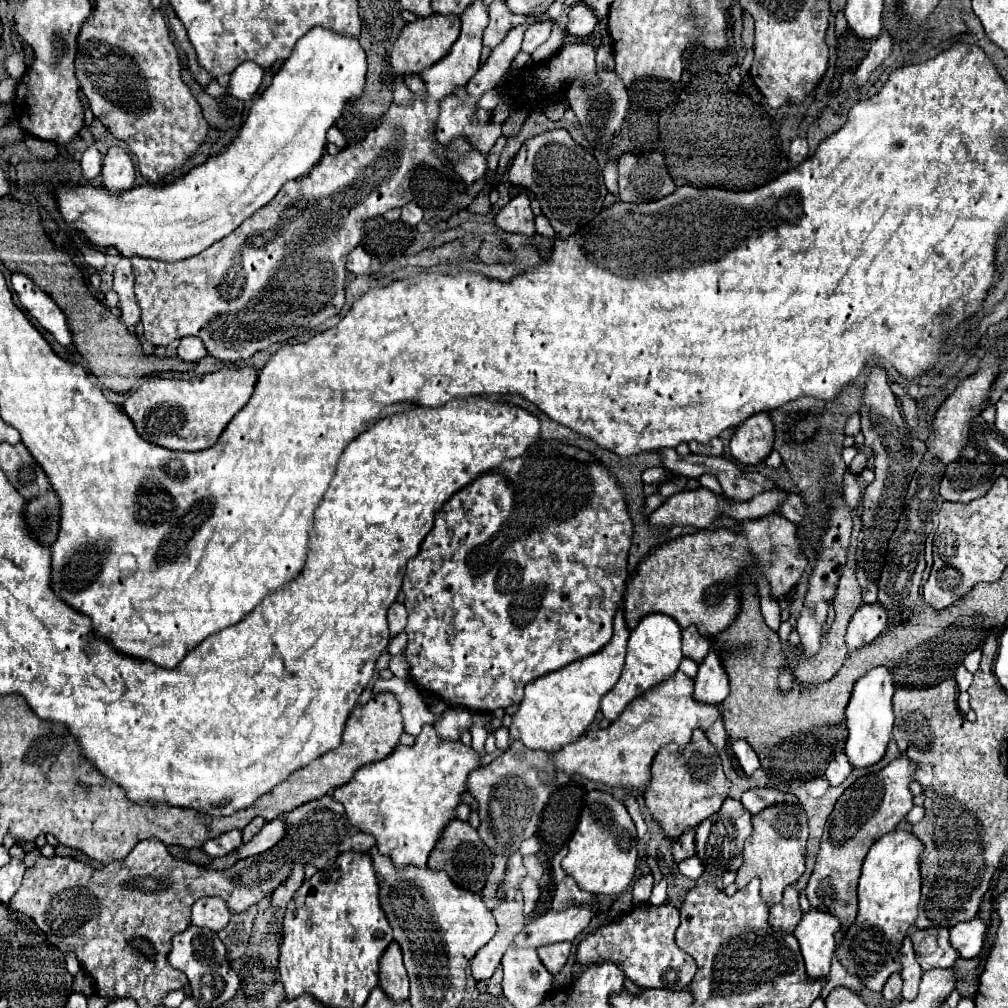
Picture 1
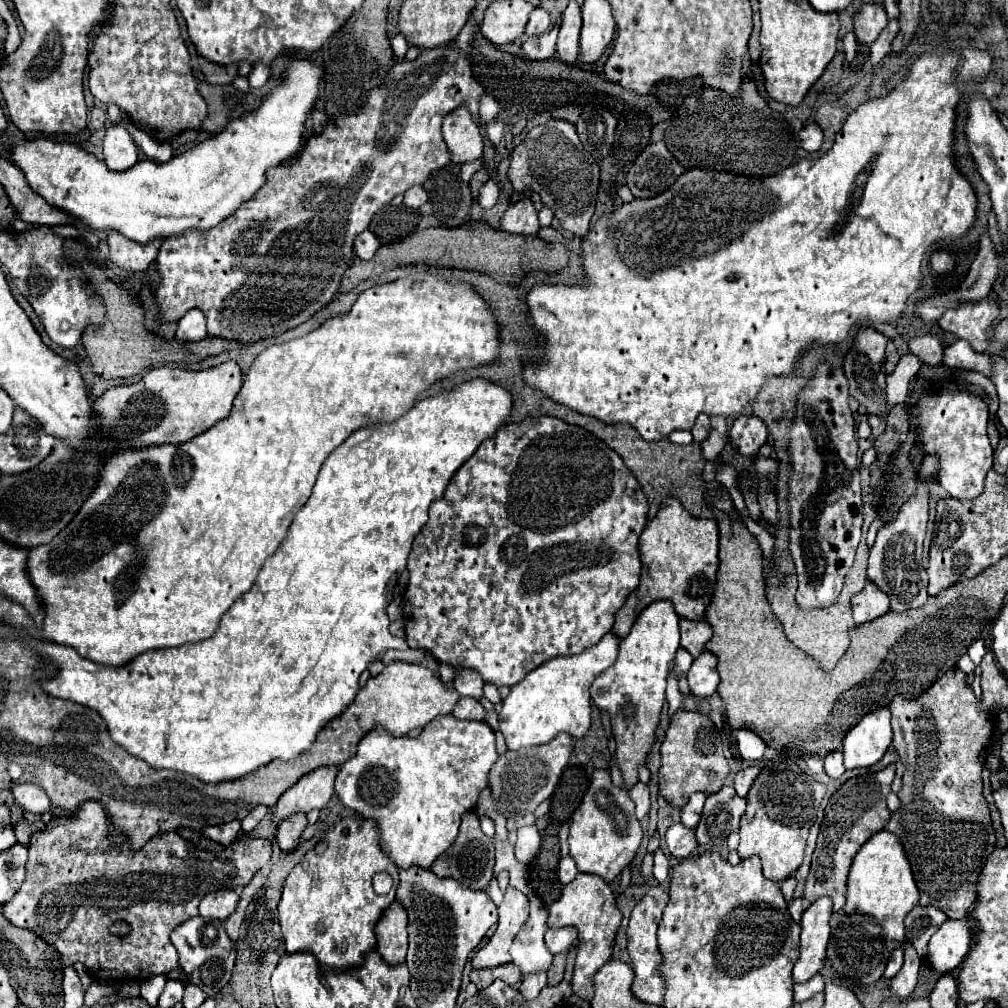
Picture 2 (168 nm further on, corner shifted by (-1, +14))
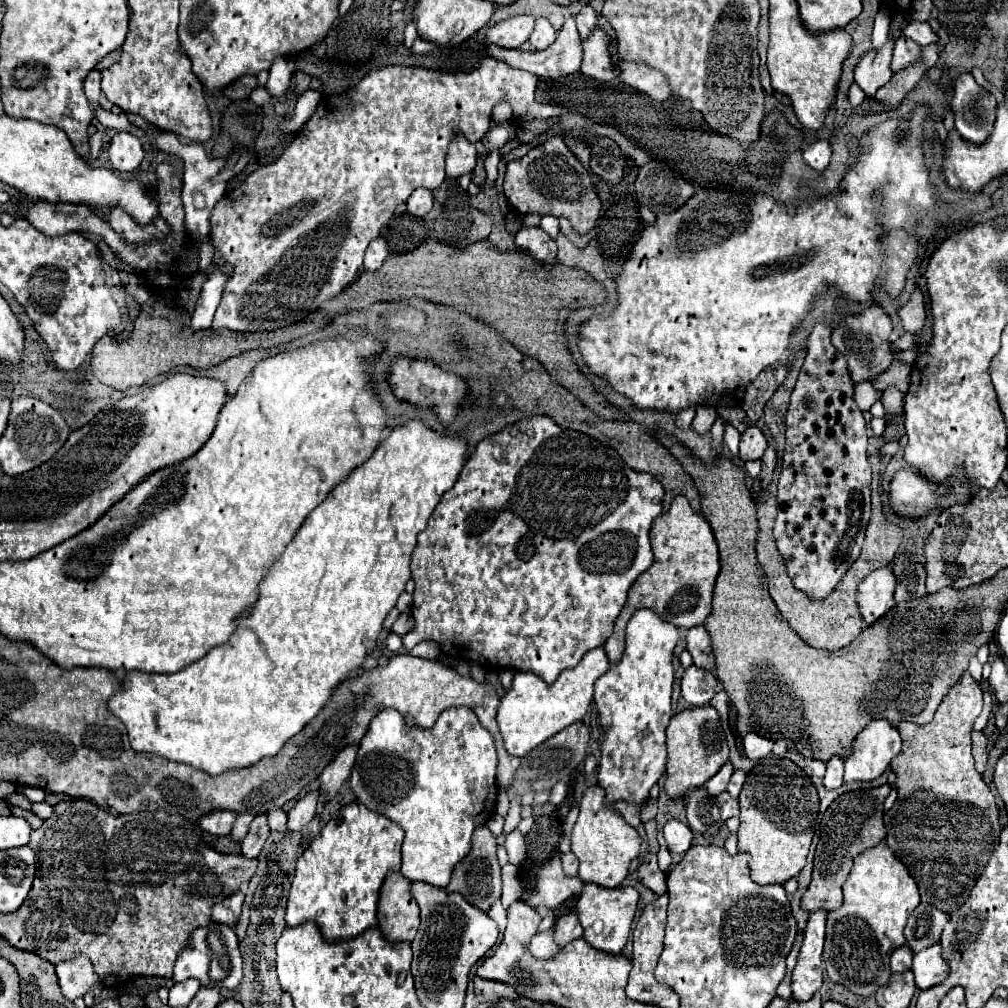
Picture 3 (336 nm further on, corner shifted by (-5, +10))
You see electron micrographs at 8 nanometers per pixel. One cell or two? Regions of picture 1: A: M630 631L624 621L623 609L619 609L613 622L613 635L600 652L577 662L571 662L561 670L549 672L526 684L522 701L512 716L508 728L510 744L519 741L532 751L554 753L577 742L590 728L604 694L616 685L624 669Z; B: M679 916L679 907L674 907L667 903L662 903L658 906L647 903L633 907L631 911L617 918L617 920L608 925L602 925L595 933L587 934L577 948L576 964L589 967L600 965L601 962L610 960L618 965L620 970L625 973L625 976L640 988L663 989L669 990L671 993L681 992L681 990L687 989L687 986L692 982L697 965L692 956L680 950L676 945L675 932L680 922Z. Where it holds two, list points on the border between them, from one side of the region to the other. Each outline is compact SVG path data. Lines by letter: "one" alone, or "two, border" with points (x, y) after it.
A: one
B: one

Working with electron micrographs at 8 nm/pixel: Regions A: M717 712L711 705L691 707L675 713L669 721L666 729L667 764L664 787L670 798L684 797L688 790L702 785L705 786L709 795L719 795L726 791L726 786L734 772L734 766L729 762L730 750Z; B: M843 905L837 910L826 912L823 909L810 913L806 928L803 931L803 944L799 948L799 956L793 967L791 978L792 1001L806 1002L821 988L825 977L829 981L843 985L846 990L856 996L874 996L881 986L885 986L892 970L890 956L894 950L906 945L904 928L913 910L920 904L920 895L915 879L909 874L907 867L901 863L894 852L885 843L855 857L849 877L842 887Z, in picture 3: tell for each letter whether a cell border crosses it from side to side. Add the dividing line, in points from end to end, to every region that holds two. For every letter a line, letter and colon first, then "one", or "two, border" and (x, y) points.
A: two, border (728, 761), (715, 773), (704, 785)
B: two, border (828, 912), (826, 914), (825, 936), (821, 955), (825, 976)

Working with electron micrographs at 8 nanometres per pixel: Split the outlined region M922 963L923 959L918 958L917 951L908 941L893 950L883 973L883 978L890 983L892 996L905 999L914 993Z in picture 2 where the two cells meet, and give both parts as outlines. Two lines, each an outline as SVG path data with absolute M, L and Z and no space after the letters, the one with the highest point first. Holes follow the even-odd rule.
M903 941L903 945L904 964L899 973L889 981L892 996L898 999L905 999L905 997L914 993L920 966L923 963L923 959L918 958L917 951L914 950L913 945L910 945L908 941Z
M901 945L901 947L897 947L896 950L893 950L893 953L890 956L889 963L884 970L883 978L886 979L886 981L888 982L891 981L892 978L894 978L897 973L899 973L899 970L901 970L903 964L904 945Z

